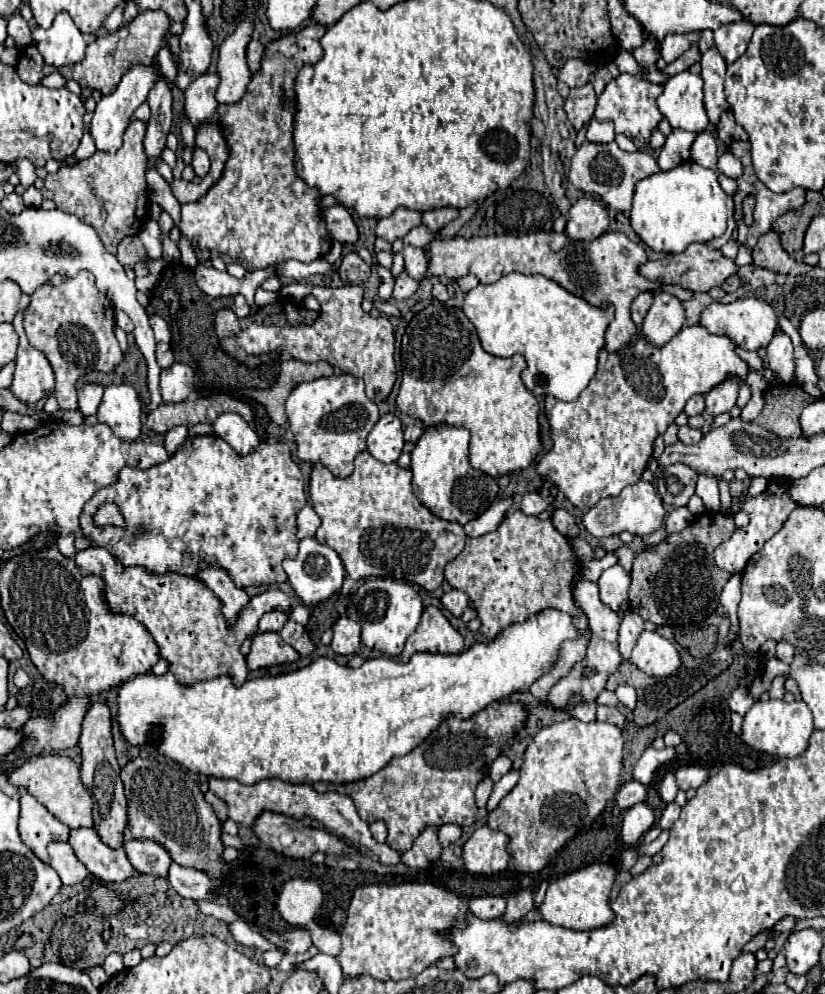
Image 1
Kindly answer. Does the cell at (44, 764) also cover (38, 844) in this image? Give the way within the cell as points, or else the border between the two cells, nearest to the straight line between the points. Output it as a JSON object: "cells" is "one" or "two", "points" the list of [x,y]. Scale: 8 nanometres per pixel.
{"cells":"two","points":[[18,788],[25,788],[26,792],[33,795],[39,803],[42,803],[49,813],[52,813],[70,829]]}

